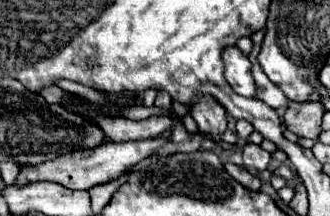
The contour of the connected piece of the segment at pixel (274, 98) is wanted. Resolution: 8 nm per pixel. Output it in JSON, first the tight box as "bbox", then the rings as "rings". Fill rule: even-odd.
{"bbox":[250,63,288,109],"rings":[[[254,63],[250,71],[252,71],[252,77],[254,77],[254,81],[256,81],[256,89],[258,89],[258,93],[254,95],[254,99],[264,101],[264,103],[270,105],[272,109],[286,107],[288,101],[286,101],[284,93],[282,93],[276,85],[272,85],[272,81],[262,73],[262,67],[260,67],[258,63]]]}

